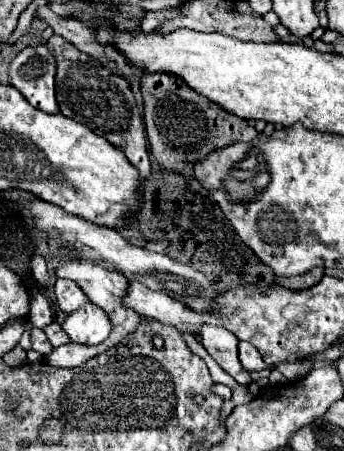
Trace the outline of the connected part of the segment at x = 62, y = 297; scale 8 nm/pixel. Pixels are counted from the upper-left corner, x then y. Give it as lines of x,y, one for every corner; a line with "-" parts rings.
57,278
57,282
55,282
55,298
57,298
59,308
65,314
75,312
89,302
87,296
77,288
77,284
73,284
71,280
61,280
61,278

